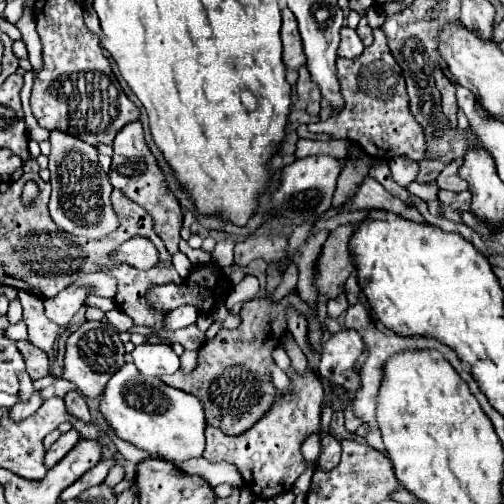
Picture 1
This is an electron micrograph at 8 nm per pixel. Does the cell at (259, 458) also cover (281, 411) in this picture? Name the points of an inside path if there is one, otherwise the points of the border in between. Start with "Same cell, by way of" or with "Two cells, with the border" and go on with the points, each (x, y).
Same cell, by way of (265, 449), (271, 425)

